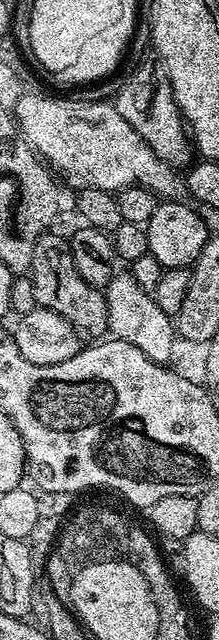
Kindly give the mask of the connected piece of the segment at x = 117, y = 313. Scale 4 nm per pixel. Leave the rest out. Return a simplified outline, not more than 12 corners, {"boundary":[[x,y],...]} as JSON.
{"boundary":[[129,272],[104,287],[109,333],[169,363],[176,326]]}

